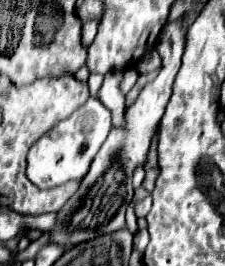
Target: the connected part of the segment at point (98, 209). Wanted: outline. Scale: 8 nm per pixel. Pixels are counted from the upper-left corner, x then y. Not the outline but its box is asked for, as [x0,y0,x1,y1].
[49,22,185,250]

